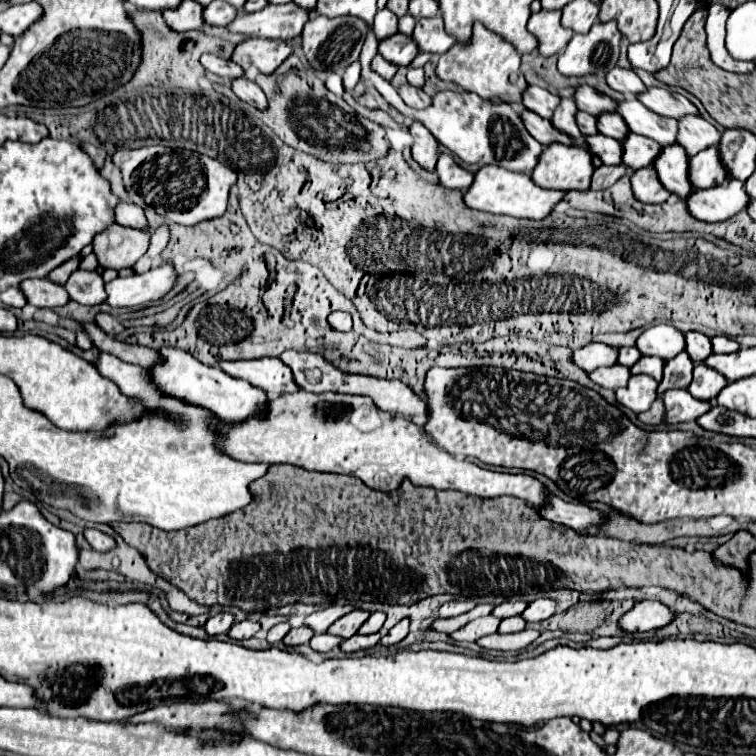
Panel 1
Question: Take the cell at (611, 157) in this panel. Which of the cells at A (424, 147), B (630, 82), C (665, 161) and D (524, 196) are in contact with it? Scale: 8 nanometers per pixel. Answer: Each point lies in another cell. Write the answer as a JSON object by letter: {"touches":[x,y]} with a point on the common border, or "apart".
{"A":"apart","B":"apart","C":"apart","D":"apart"}

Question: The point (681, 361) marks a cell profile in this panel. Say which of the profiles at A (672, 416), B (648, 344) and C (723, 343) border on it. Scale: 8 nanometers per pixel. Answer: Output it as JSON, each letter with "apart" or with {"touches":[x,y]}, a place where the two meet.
{"A":{"touches":[673,389]},"B":{"touches":[674,356]},"C":"apart"}

